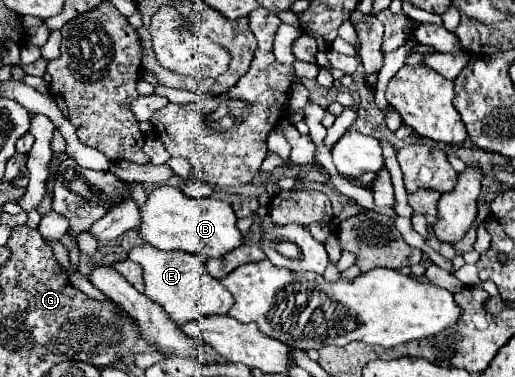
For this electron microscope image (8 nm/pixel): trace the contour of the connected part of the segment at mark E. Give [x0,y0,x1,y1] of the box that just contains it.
[128,245,234,325]

